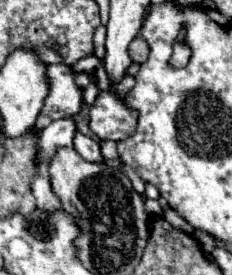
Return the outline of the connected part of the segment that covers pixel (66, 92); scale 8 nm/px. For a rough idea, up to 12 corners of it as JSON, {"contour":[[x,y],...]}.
{"contour":[[46,66],[50,120],[80,112],[82,90],[70,66]]}

